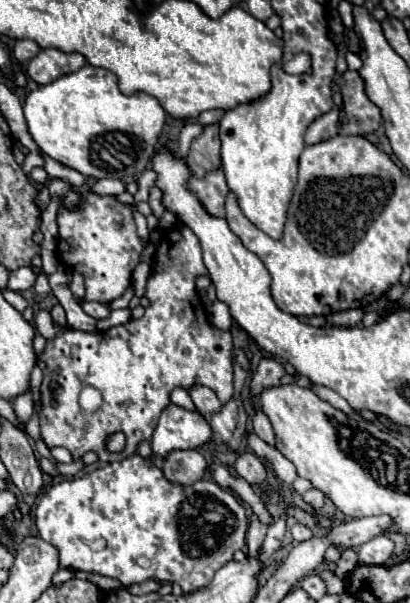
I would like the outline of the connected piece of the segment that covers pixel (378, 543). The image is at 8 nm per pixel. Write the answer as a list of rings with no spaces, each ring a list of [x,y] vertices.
[[[385,535],[373,537],[371,541],[363,543],[357,549],[359,563],[363,565],[383,565],[391,557],[391,553],[393,553],[393,541]]]

